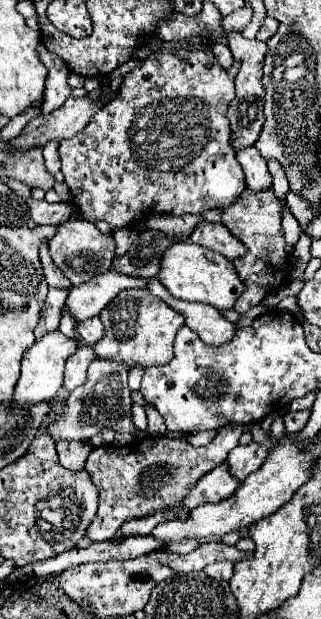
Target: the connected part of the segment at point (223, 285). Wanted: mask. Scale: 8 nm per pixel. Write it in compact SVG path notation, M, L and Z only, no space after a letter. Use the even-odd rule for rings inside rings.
M175 242L171 248L167 248L157 278L175 298L211 304L219 310L233 310L237 298L243 294L243 282L239 280L233 262L193 242Z

